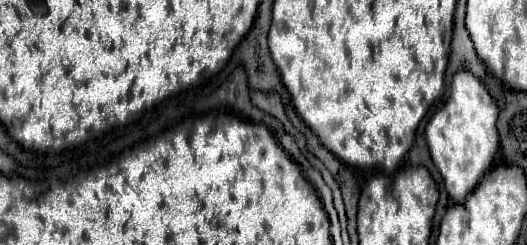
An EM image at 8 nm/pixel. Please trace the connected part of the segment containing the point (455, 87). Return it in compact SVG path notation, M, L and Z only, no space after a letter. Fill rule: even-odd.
M460 66L452 78L446 104L430 118L426 126L426 142L432 160L444 178L446 192L458 204L466 200L472 188L476 188L482 174L494 162L498 150L496 118L498 118L496 100L466 66Z

